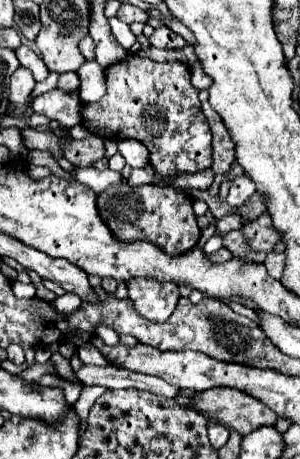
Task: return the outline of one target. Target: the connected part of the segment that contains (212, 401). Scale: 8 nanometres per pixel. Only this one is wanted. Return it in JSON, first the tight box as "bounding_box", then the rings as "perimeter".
{"bounding_box":[188,388,278,436],"perimeter":[[[210,388],[190,398],[188,408],[200,412],[208,422],[236,430],[240,436],[260,426],[272,426],[278,416],[260,400],[232,388]]]}

